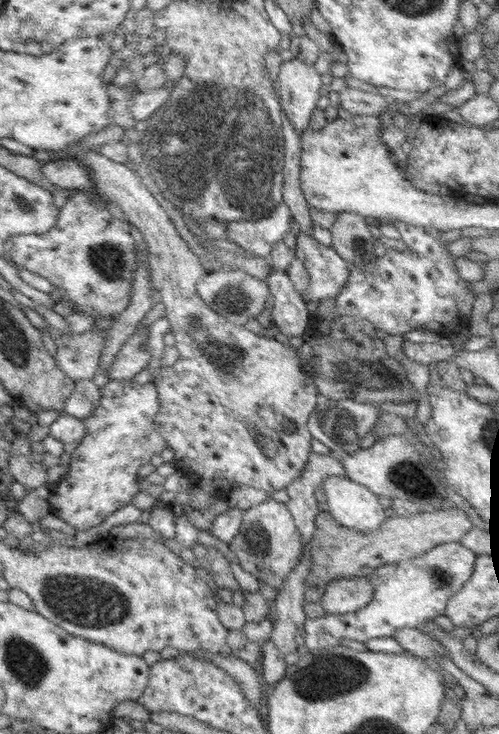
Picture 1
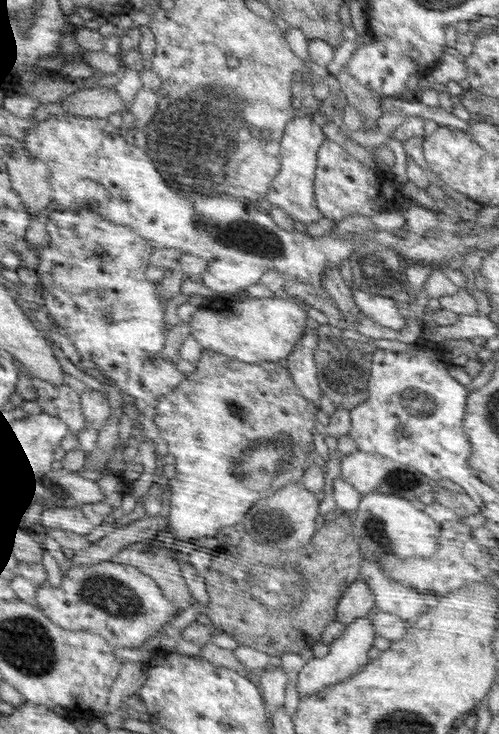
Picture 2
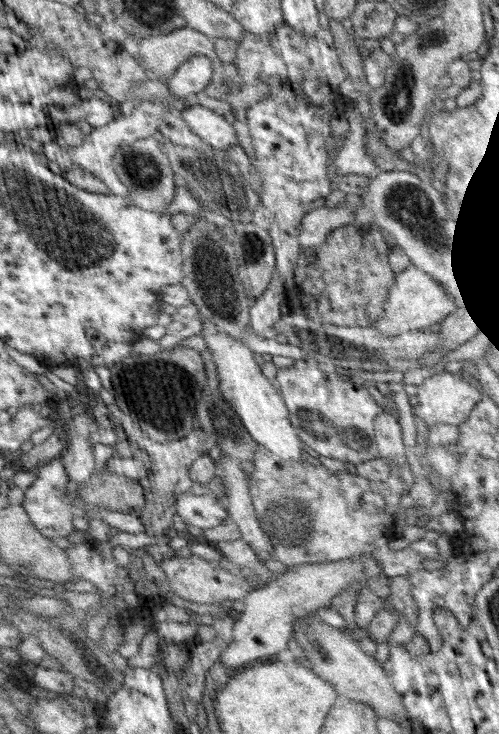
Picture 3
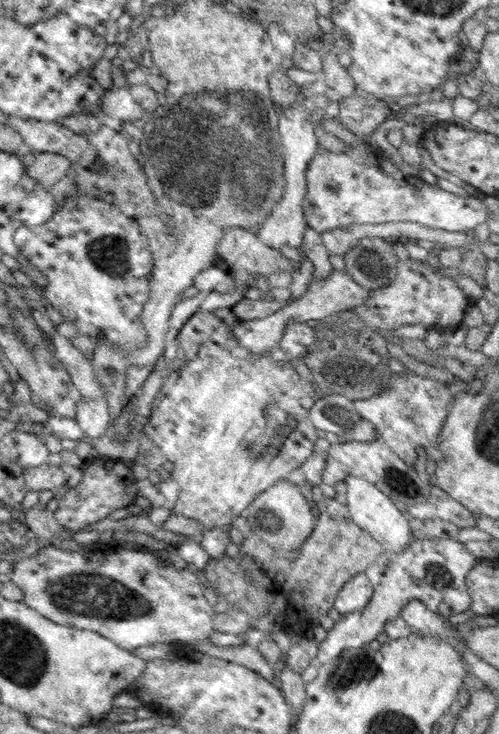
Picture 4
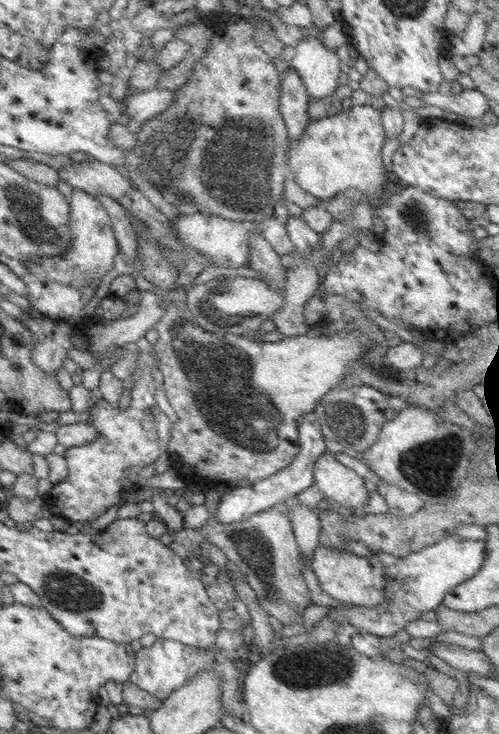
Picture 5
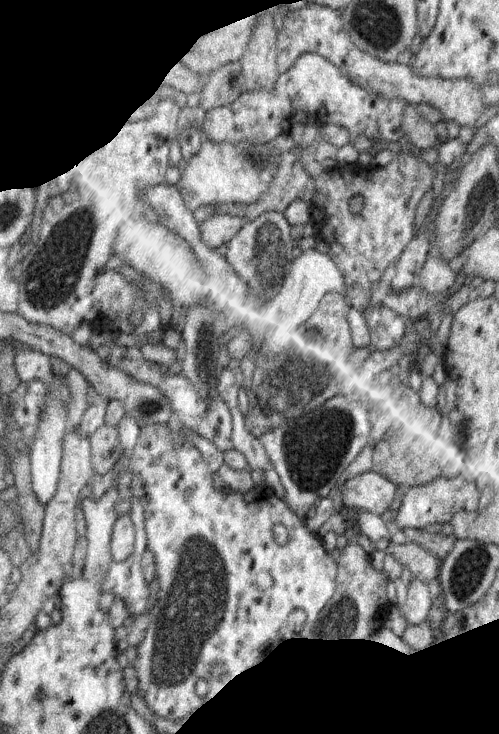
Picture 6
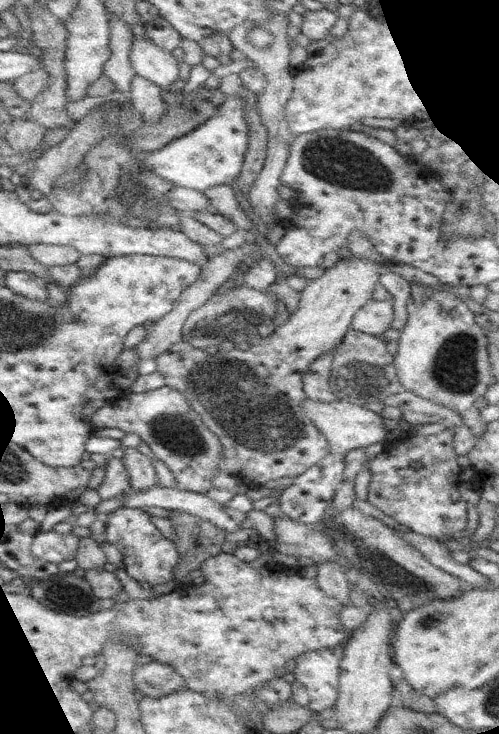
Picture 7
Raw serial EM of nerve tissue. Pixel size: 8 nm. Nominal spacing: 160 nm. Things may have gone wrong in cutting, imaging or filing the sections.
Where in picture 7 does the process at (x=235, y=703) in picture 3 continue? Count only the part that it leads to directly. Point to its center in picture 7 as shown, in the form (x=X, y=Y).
(x=469, y=641)

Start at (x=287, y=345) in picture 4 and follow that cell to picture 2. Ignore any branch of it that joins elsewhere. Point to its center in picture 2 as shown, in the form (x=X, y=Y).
(x=302, y=368)

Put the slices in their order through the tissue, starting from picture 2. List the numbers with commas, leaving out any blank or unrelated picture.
2, 4, 1, 5, 7, 6, 3

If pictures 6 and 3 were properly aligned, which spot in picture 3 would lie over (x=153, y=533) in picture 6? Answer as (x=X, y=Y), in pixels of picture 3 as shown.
(x=138, y=212)

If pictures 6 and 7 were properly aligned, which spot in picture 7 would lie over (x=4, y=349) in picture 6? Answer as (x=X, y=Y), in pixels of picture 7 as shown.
(x=252, y=116)

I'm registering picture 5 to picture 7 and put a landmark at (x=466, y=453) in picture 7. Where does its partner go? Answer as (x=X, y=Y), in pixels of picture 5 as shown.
(x=407, y=544)

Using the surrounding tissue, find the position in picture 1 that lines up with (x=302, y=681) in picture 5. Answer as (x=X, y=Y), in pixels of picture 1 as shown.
(x=307, y=692)

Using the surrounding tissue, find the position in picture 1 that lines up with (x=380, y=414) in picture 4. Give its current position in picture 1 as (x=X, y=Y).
(x=382, y=418)

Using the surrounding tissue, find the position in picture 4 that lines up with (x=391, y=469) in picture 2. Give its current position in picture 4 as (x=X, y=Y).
(x=385, y=472)

